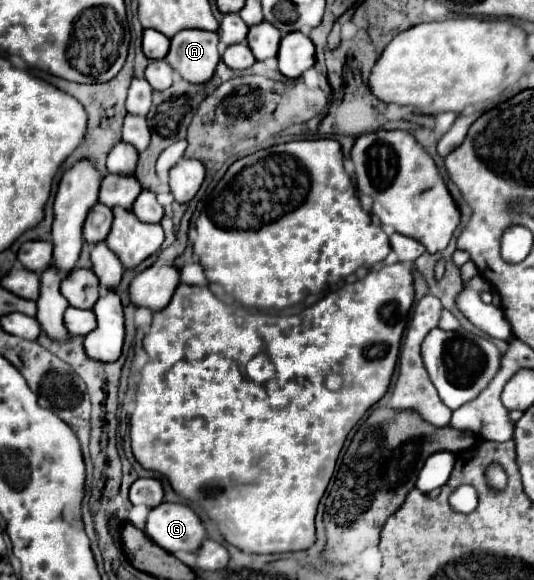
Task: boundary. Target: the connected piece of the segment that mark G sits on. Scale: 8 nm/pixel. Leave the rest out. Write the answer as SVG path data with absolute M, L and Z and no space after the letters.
M162 503L150 509L144 531L156 545L170 553L196 553L206 537L196 513L180 503Z

